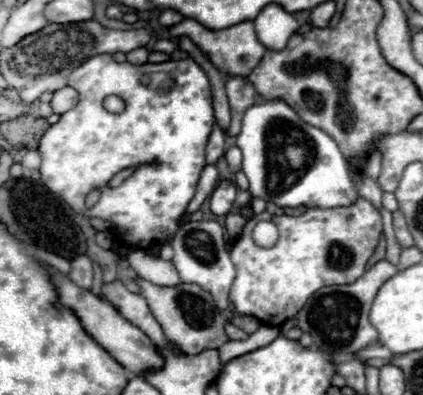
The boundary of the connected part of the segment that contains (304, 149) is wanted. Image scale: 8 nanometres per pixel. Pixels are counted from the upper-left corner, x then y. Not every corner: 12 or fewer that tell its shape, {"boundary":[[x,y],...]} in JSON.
{"boundary":[[284,100],[236,138],[250,194],[280,208],[356,200],[338,144]]}

